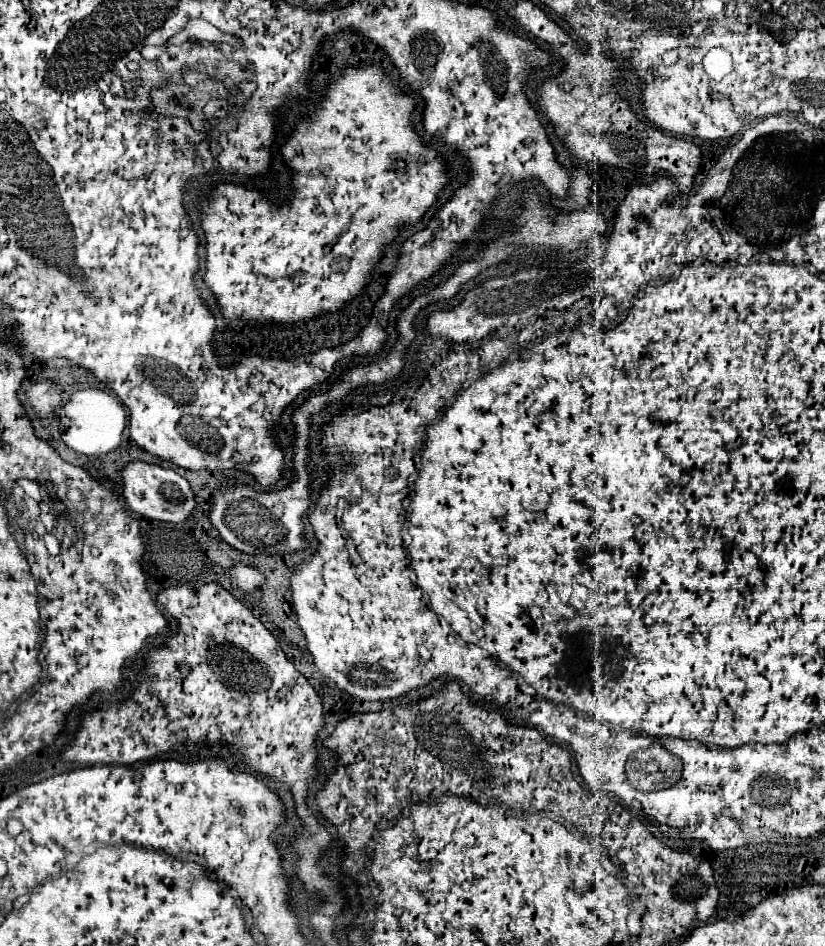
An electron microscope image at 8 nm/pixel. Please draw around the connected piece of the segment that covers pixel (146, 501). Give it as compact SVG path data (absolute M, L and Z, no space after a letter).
M128 462L122 470L122 484L124 484L124 500L132 512L160 522L182 522L190 516L192 508L196 506L194 494L186 478L176 474L172 468L164 468L160 464L146 464L146 462Z

